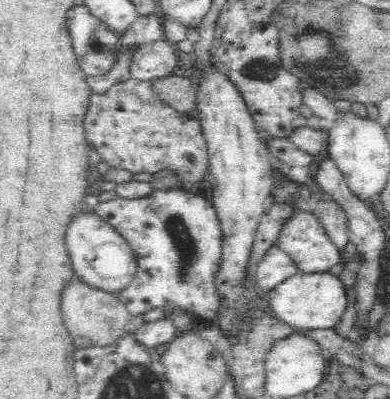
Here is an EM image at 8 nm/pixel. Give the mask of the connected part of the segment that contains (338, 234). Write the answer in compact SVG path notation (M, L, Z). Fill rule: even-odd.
M325 198L312 207L320 218L330 242L342 253L350 242L345 213L336 205L334 200Z

